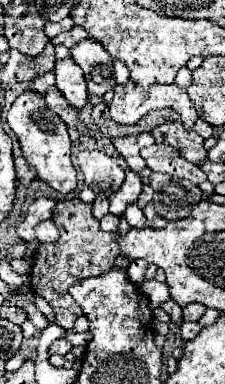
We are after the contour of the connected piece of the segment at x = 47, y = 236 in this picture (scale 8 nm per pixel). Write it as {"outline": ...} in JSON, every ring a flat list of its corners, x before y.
{"outline":[[43,221,43,223,39,223,39,225,35,227,35,235,37,235,39,241,49,241,49,243,53,243,53,241,57,241,59,231,57,231,57,227,55,227,53,221]]}

